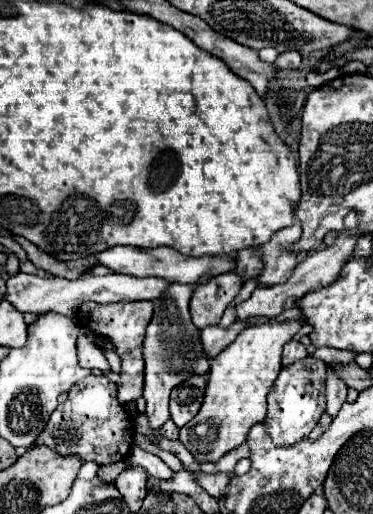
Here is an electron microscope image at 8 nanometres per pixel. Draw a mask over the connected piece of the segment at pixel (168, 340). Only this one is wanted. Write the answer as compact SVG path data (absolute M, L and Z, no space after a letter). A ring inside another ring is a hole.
M169 284L167 290L153 302L153 320L147 326L145 342L143 342L143 360L145 360L145 390L143 396L147 398L147 410L145 416L149 418L149 426L153 430L151 436L147 436L149 442L157 444L157 436L161 432L161 426L167 422L167 404L169 404L169 392L177 386L183 384L189 376L205 376L209 372L209 358L205 356L201 348L201 330L193 326L191 316L189 316L189 300L193 294L195 284Z

